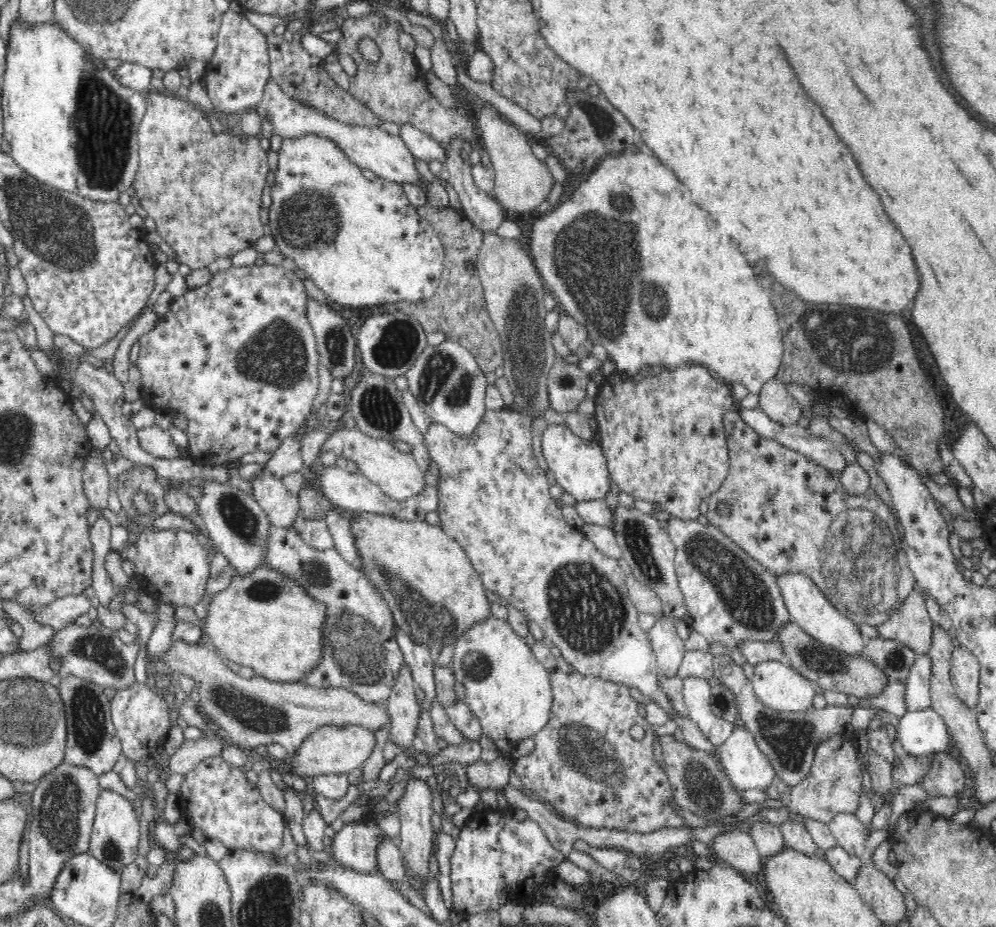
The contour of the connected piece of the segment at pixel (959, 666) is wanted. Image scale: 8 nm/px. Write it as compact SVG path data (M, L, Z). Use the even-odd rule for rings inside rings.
M956 644L949 660L951 683L960 701L970 708L975 708L979 693L979 662L964 647Z

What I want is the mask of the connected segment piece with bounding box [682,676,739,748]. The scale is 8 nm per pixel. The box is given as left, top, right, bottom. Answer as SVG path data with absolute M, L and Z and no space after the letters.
M687 676L682 682L690 720L698 726L713 746L720 747L739 724L724 721L712 713L711 681Z

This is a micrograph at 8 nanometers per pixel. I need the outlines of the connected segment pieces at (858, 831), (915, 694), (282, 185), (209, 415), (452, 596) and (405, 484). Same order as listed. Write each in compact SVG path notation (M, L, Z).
M837 813L827 823L837 845L849 854L862 858L866 852L866 829L855 813Z
M929 653L917 655L905 682L907 711L926 710L932 706L929 696L931 677L931 656Z
M304 134L300 138L282 140L281 148L278 152L278 166L275 178L276 180L271 186L272 204L268 211L268 227L272 231L276 249L282 253L284 258L294 260L297 269L300 269L304 276L310 276L310 280L326 295L327 299L336 302L342 308L348 308L348 310L362 310L362 308L394 304L394 302L417 303L435 296L444 270L444 248L438 236L435 235L434 228L419 215L416 207L406 197L402 186L394 182L385 181L380 177L376 177L371 181L366 179L362 175L362 169L355 162L348 159L344 150L336 145L336 141L332 141L332 138L328 137L318 137L316 134Z
M267 263L264 266L251 265L242 266L242 268L233 266L222 273L213 275L208 284L187 291L176 301L172 300L169 303L170 310L159 318L154 329L140 336L137 366L142 375L144 399L146 404L154 410L177 410L186 416L188 446L184 449L184 453L187 457L202 466L231 465L243 454L249 452L257 450L274 452L286 437L291 436L304 423L311 411L312 402L318 394L318 384L320 384L318 381L319 352L314 331L307 317L308 302L306 288L295 271L286 270L281 265L271 266Z
M354 511L353 519L348 522L349 530L353 537L353 544L355 544L355 552L357 552L357 560L359 560L360 568L363 573L370 579L372 586L386 599L390 610L395 618L395 624L400 630L404 631L411 638L411 642L415 645L426 646L430 649L430 652L436 656L441 652L441 648L448 646L456 642L456 639L474 623L483 621L484 618L491 615L490 604L487 592L485 591L484 585L481 584L481 578L477 572L473 569L473 566L469 564L469 558L465 554L465 550L449 535L442 530L442 527L434 526L426 523L426 521L410 521L408 519L400 517L392 517L392 515L373 514L368 511Z
M360 429L358 432L334 432L320 447L317 456L321 458L324 453L331 450L337 456L355 462L358 472L377 484L386 496L394 500L404 502L411 496L417 495L425 487L424 470L417 465L413 455L396 449L391 441L364 434Z

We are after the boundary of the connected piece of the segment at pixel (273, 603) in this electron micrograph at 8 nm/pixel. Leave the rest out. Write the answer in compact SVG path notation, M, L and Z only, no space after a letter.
M262 566L244 577L236 577L208 603L204 622L209 645L240 666L251 668L265 679L296 683L320 665L324 651L327 606L288 574Z

